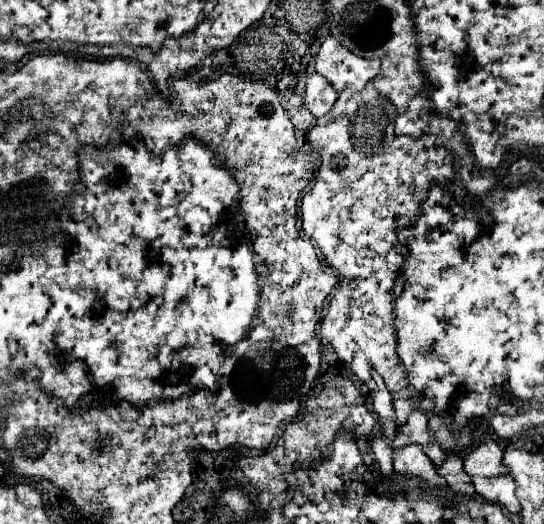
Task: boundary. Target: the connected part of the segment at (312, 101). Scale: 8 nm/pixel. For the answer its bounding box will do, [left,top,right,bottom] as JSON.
[305,74,339,116]

